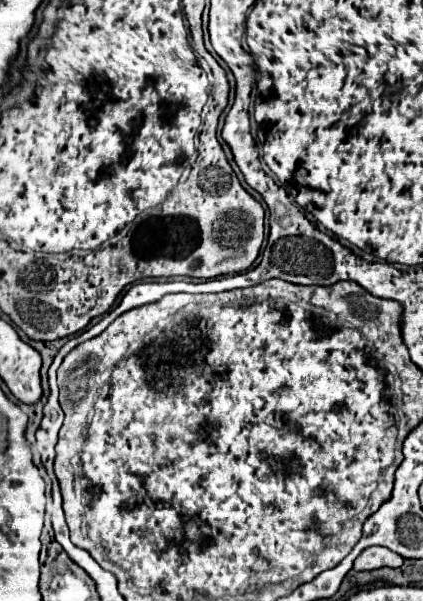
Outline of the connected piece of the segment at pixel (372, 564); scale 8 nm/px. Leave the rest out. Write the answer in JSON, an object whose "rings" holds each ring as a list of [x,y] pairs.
{"rings":[[[367,547],[355,559],[353,569],[371,571],[371,569],[379,569],[379,567],[401,567],[401,563],[403,563],[403,557],[395,555],[387,547]]]}

